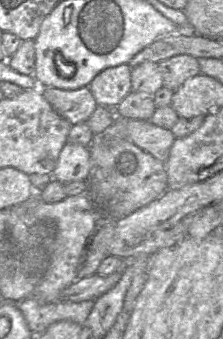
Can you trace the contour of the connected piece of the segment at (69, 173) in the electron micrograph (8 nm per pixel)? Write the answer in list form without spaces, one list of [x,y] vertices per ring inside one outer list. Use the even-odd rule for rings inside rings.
[[[67,142],[58,157],[52,172],[61,183],[86,181],[90,171],[90,150],[79,143]]]

